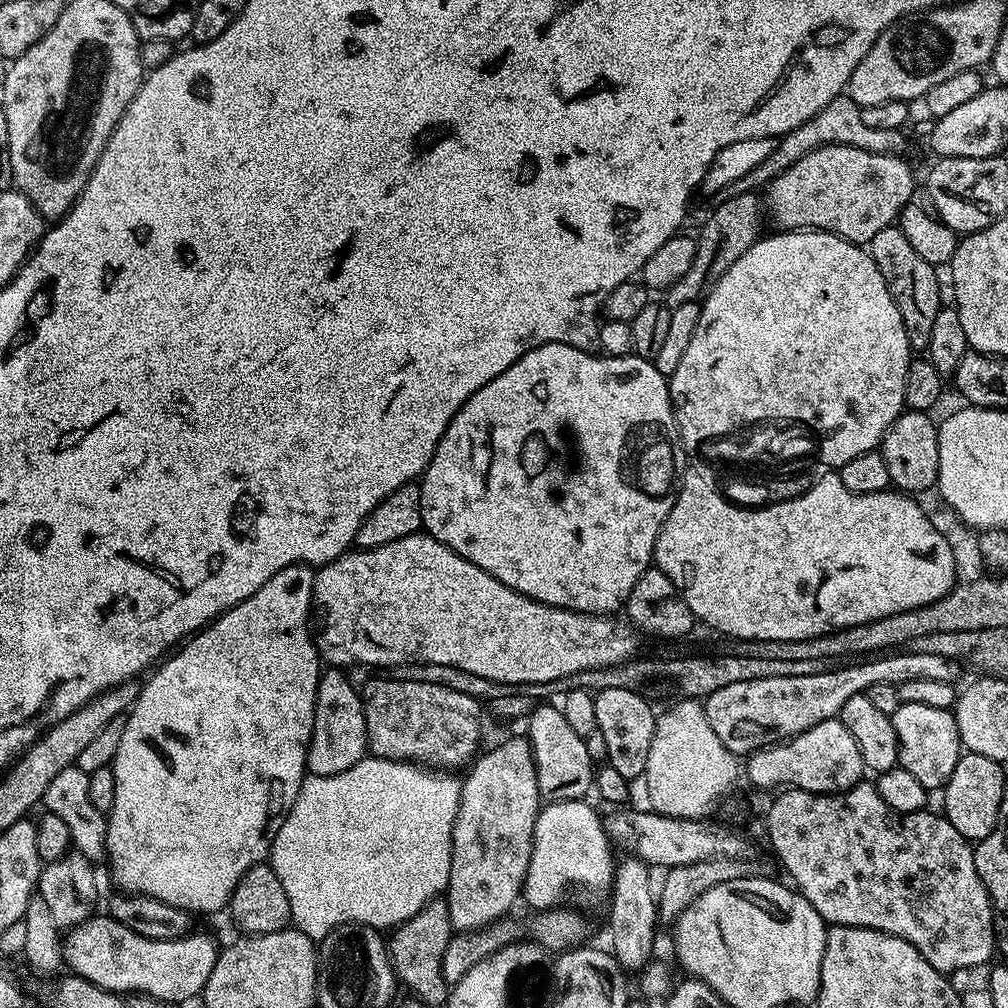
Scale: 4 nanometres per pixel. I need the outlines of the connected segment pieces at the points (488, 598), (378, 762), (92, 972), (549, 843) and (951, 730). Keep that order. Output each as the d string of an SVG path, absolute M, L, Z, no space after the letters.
M421 530L406 538L398 538L398 542L390 542L386 546L349 550L343 552L337 560L323 565L316 572L316 585L312 591L312 606L314 609L314 639L320 659L328 666L345 666L344 664L369 664L372 668L391 668L396 670L404 664L422 663L438 666L458 666L458 670L466 670L470 674L478 674L478 678L486 678L495 684L519 686L522 684L549 684L555 680L566 678L570 674L578 674L582 670L598 670L599 668L617 668L627 664L637 655L641 637L631 623L617 618L612 614L593 614L590 612L575 612L569 608L555 608L537 600L523 596L521 592L510 590L498 578L486 574L478 566L474 566L466 558L462 558L454 550L438 542L427 532Z
M371 754L365 755L363 760L354 762L350 770L342 770L342 774L305 775L288 816L282 822L276 837L272 839L270 853L272 869L274 874L278 874L278 882L282 882L282 890L286 890L286 898L290 898L290 914L293 921L298 922L300 931L313 938L322 938L343 924L365 924L377 930L391 930L397 924L414 918L418 910L425 908L431 900L437 899L447 889L452 857L452 831L454 818L458 814L461 785L461 781L455 780L452 775L453 773L448 770L433 770L431 767L406 760L387 760Z
M93 914L88 919L67 929L62 940L63 963L68 964L75 975L89 980L99 988L105 988L108 992L117 994L131 994L141 992L154 998L162 998L166 1002L174 1002L183 1005L183 1000L191 996L199 997L203 993L206 982L210 978L210 970L214 970L214 962L218 955L218 947L204 932L193 930L187 936L179 936L173 940L155 940L154 938L142 938L142 934L134 934L126 926L107 914Z
M582 799L548 802L541 807L534 822L532 857L528 862L522 893L523 903L528 903L532 910L557 907L563 901L560 899L575 888L588 896L595 892L607 893L611 889L614 848L604 833L601 813L596 813L588 803L587 799Z
M910 702L900 703L891 718L900 743L899 767L910 770L910 774L914 774L914 778L918 778L924 788L943 789L950 774L954 774L954 766L958 766L958 758L962 754L955 715L949 710L934 710L934 706L922 706L922 702Z

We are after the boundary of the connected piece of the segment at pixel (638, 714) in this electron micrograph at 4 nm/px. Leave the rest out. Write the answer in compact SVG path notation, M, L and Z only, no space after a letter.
M601 688L595 693L594 714L596 728L606 738L606 763L614 766L622 778L629 782L641 779L650 758L650 742L654 742L657 713L647 704L645 697L625 688Z

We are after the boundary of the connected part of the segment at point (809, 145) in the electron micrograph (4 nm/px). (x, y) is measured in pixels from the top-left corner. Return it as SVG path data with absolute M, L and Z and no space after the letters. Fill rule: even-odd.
M841 94L831 100L814 118L802 122L793 132L779 137L776 149L765 158L761 164L756 164L745 176L740 176L733 182L730 188L731 195L737 196L743 192L756 192L768 185L782 170L794 166L798 158L810 154L827 144L841 144L842 146L854 146L867 152L887 152L889 154L907 153L908 140L900 130L874 130L874 126L866 126L862 122L860 108L846 94Z

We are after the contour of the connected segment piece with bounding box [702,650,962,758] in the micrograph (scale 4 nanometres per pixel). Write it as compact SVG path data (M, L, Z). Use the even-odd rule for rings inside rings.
M896 650L891 654L880 654L875 658L865 659L863 662L845 664L848 664L845 668L836 668L833 672L805 671L798 676L767 676L746 682L730 682L730 686L722 686L703 697L706 722L710 722L710 730L718 734L718 742L722 742L726 750L730 750L737 758L744 758L760 748L770 747L772 744L782 743L800 735L820 722L837 719L842 706L846 706L849 698L867 693L868 688L878 686L878 682L890 682L897 686L902 682L914 682L914 678L931 678L934 682L953 682L957 679L956 675L962 671L957 661L942 658L942 654L922 654L911 650Z

